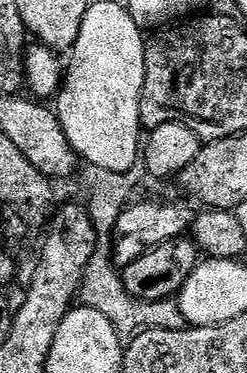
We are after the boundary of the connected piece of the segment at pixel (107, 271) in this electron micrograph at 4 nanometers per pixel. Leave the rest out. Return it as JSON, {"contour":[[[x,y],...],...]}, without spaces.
{"contour":[[[97,237],[97,250],[91,255],[91,263],[87,263],[87,271],[81,280],[79,301],[82,306],[95,308],[105,315],[125,339],[148,329],[183,329],[187,325],[176,300],[140,301],[129,294],[113,264],[113,237]]]}

